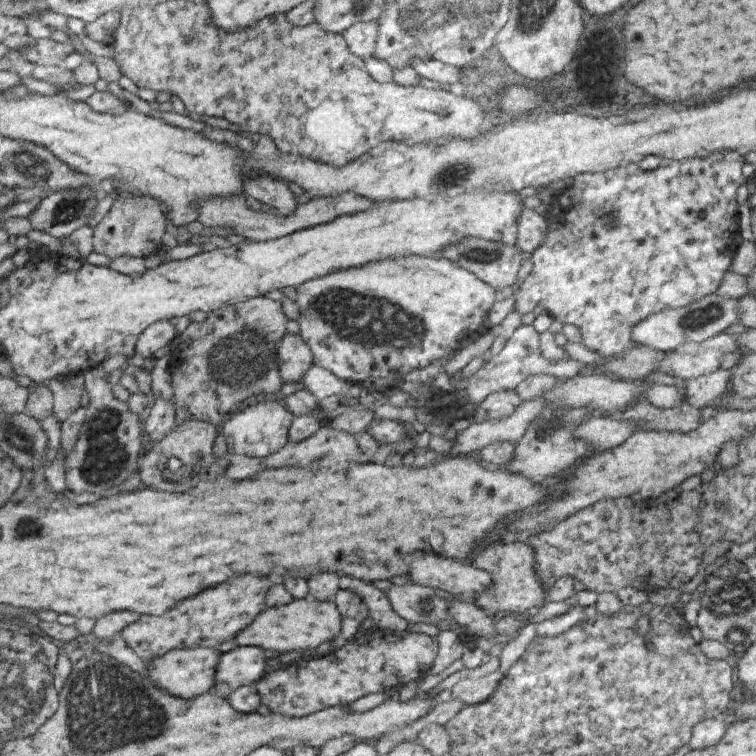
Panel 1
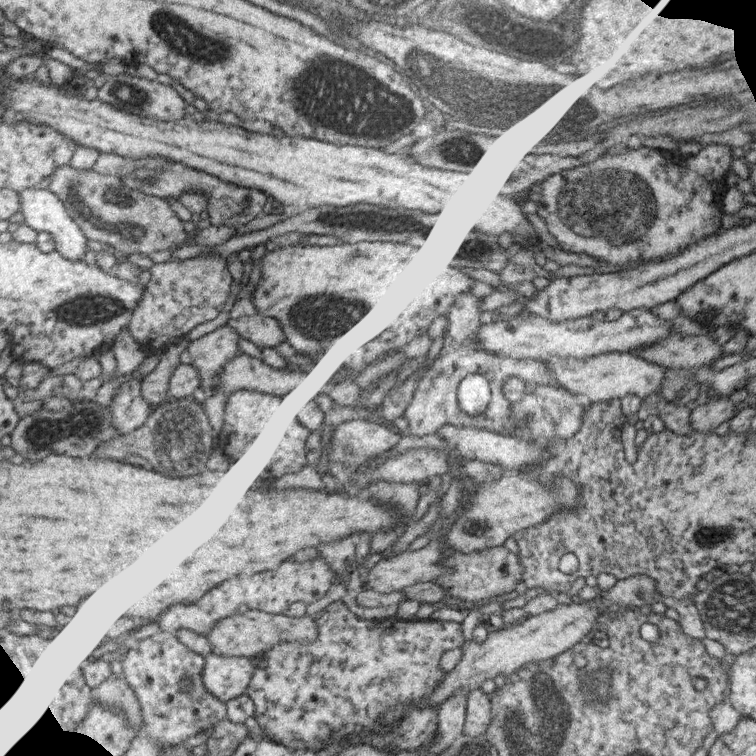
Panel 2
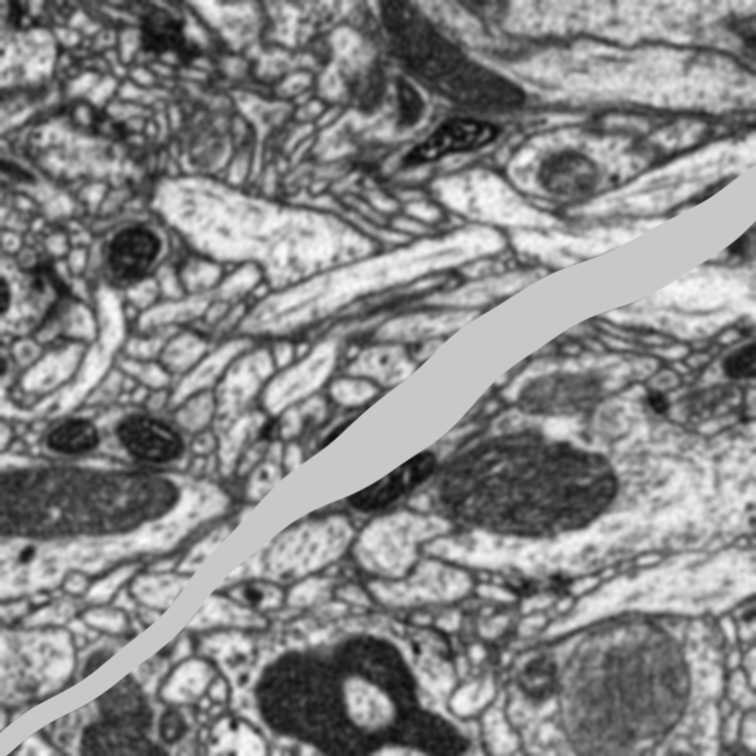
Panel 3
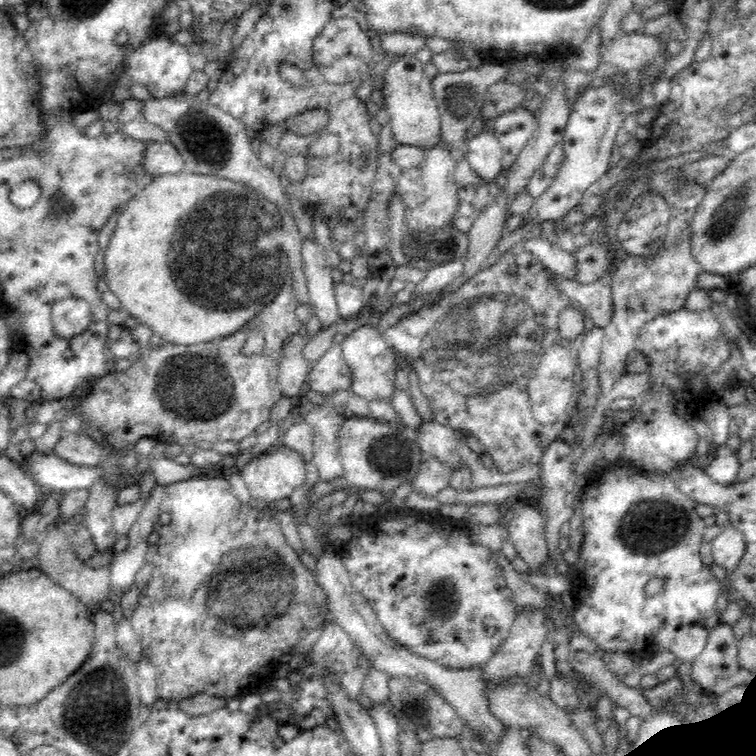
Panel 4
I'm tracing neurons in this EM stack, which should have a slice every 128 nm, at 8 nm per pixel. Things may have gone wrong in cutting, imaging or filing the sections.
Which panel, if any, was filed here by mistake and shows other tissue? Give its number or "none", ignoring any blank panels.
4

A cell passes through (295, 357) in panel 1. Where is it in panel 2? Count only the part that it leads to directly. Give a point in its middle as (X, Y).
(264, 331)

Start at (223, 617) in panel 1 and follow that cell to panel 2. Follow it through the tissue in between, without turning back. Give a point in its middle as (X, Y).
(272, 592)

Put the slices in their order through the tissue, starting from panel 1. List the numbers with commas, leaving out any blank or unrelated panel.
1, 2, 3

